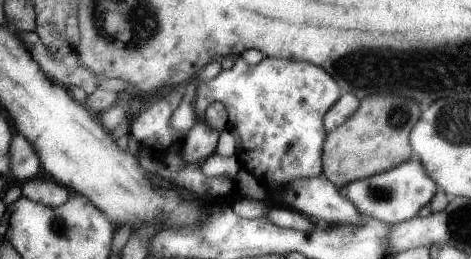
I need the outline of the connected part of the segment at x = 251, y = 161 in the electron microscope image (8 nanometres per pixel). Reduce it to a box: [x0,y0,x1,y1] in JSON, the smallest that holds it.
[194,55,344,192]

